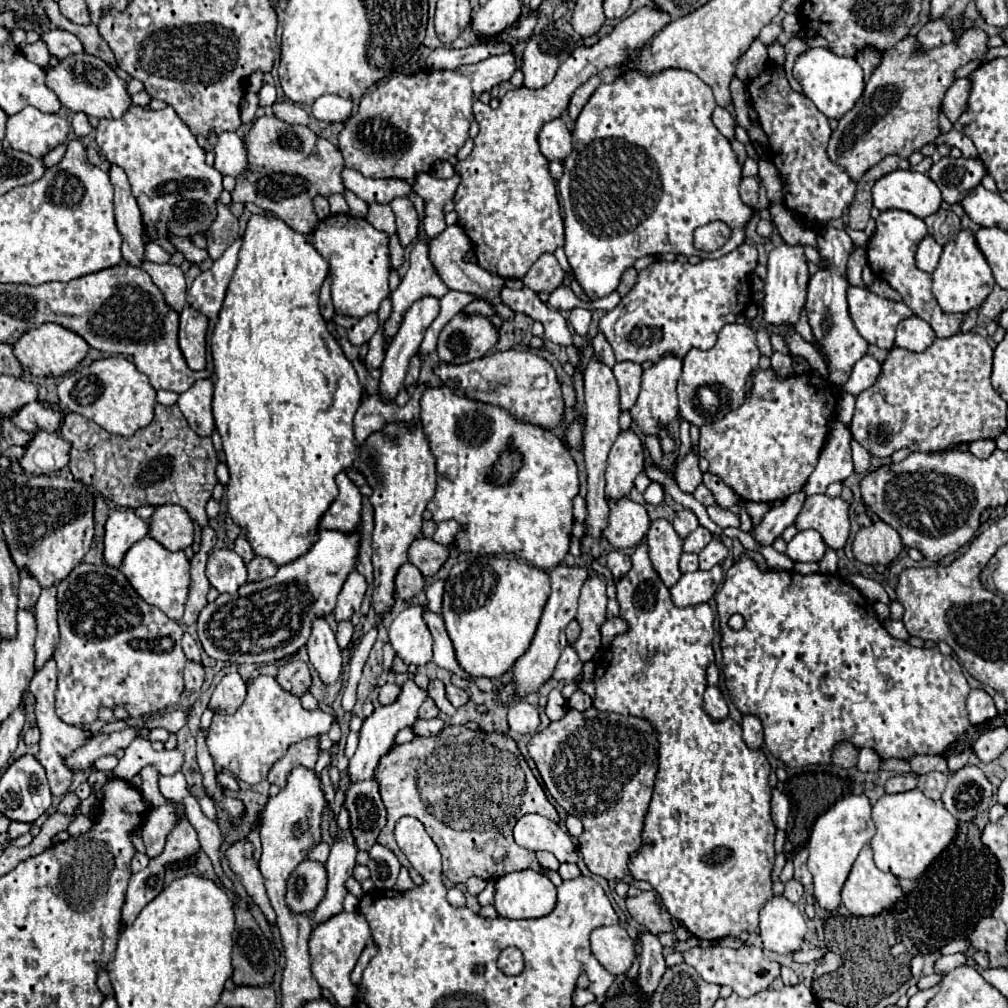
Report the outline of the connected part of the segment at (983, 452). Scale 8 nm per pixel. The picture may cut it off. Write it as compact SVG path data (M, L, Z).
M980 439L980 441L972 441L972 443L970 443L970 451L972 451L976 457L984 459L984 457L992 455L992 451L996 451L996 441L992 441L992 439Z

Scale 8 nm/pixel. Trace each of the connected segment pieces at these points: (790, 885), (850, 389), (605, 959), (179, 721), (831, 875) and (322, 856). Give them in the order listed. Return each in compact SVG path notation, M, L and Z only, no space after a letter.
M788 881L786 883L786 889L784 889L784 897L788 899L788 901L792 901L792 903L798 903L800 899L802 899L802 895L804 895L804 887L798 883L798 881Z
M864 355L852 369L852 375L850 379L846 381L844 385L844 391L846 393L852 393L852 395L858 395L862 393L864 389L872 387L876 383L880 375L880 363L872 357L872 355Z
M624 925L598 927L590 935L590 947L598 963L612 975L622 975L636 959L634 943Z
M182 709L170 711L170 713L164 713L164 715L158 717L158 719L148 719L142 727L150 727L150 729L154 729L154 727L164 727L164 729L168 729L170 733L176 733L176 731L184 725L186 715L188 715L188 713L182 711Z
M848 795L840 799L836 805L832 805L824 815L818 817L814 823L810 843L808 843L808 869L814 877L814 897L818 905L830 913L834 913L840 907L840 891L846 883L852 863L856 861L860 849L874 837L874 821L870 817L872 805L866 795Z
M322 841L322 843L318 843L318 845L310 851L308 859L314 859L314 861L320 861L320 863L326 863L326 861L328 861L328 853L330 853L330 845Z

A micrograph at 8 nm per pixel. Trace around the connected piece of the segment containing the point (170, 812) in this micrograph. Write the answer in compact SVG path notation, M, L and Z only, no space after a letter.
M168 801L166 805L152 809L152 815L148 815L142 827L142 839L146 845L146 855L150 859L162 853L166 835L176 827L176 821L180 821L182 817L184 817L184 807L182 803L176 801Z

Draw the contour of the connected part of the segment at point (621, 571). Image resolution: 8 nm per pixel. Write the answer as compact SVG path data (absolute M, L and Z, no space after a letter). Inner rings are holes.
M612 551L608 553L608 569L612 571L614 579L622 579L628 571L630 571L632 563L630 563L630 557L624 553L624 551Z

